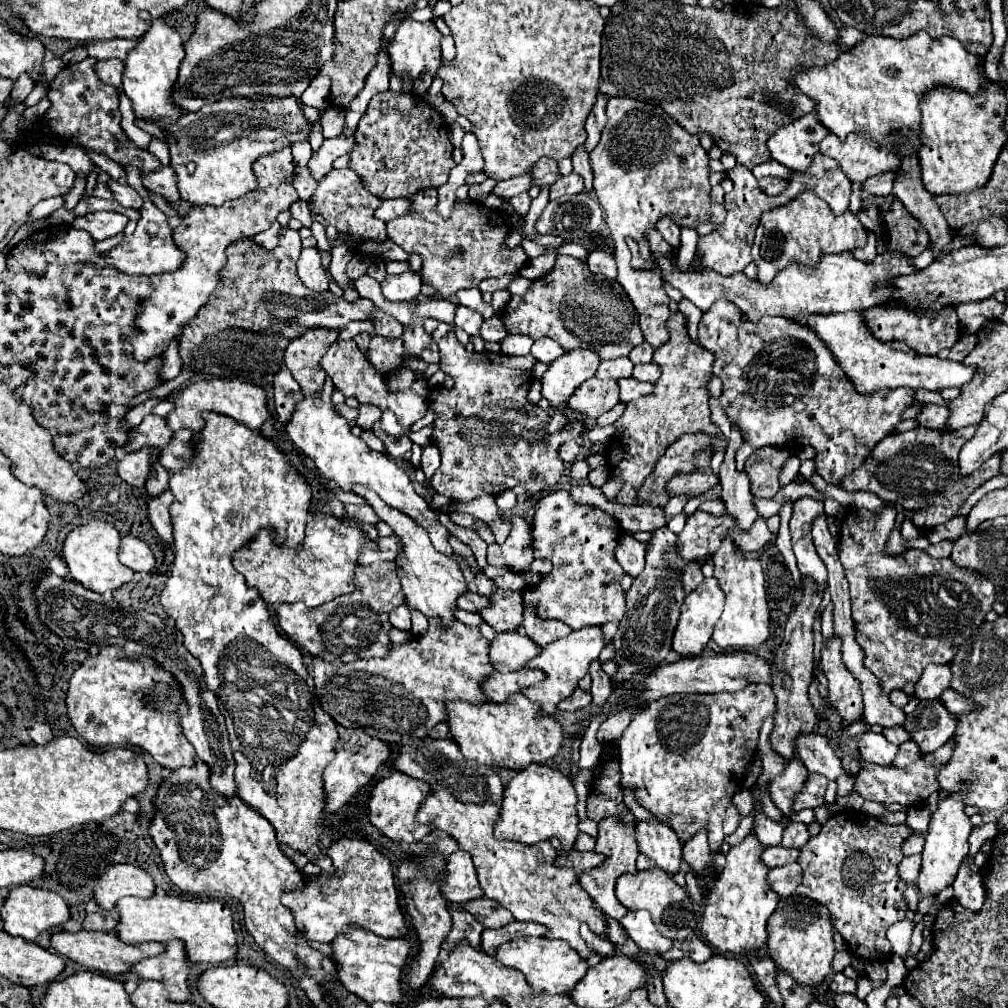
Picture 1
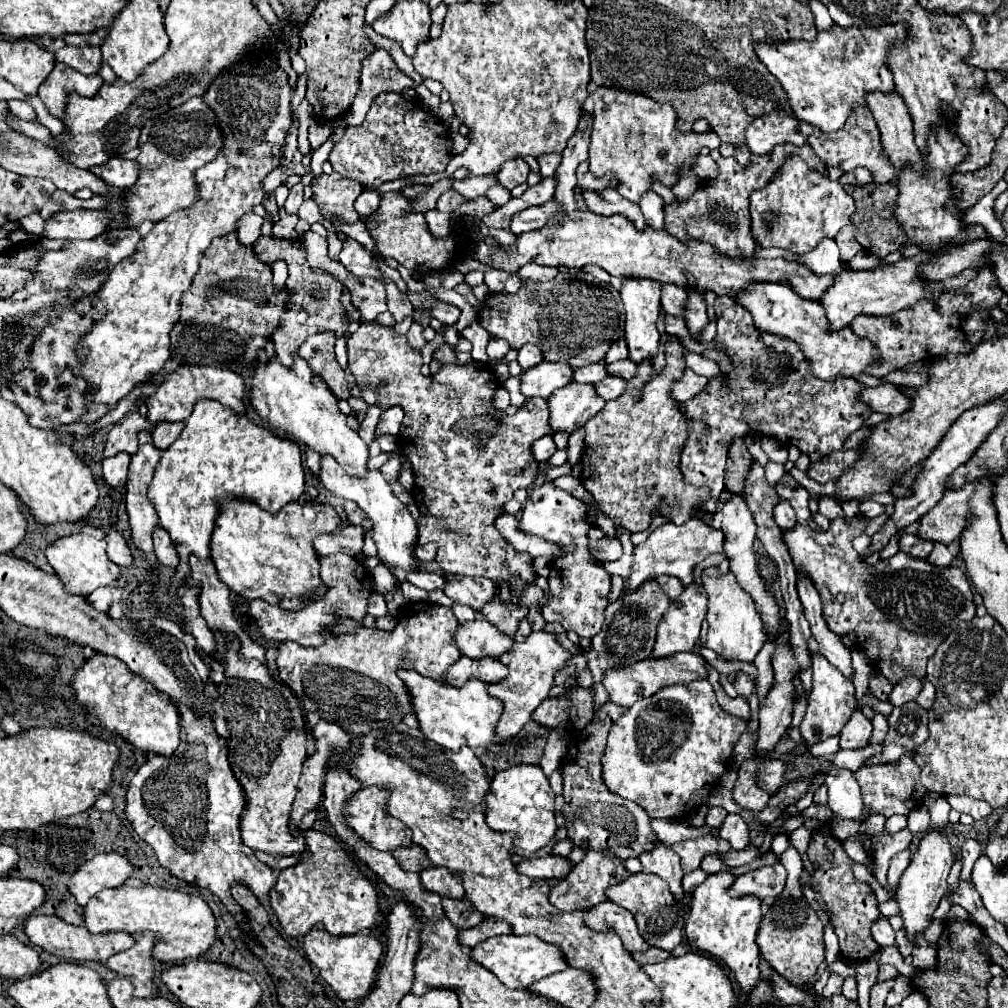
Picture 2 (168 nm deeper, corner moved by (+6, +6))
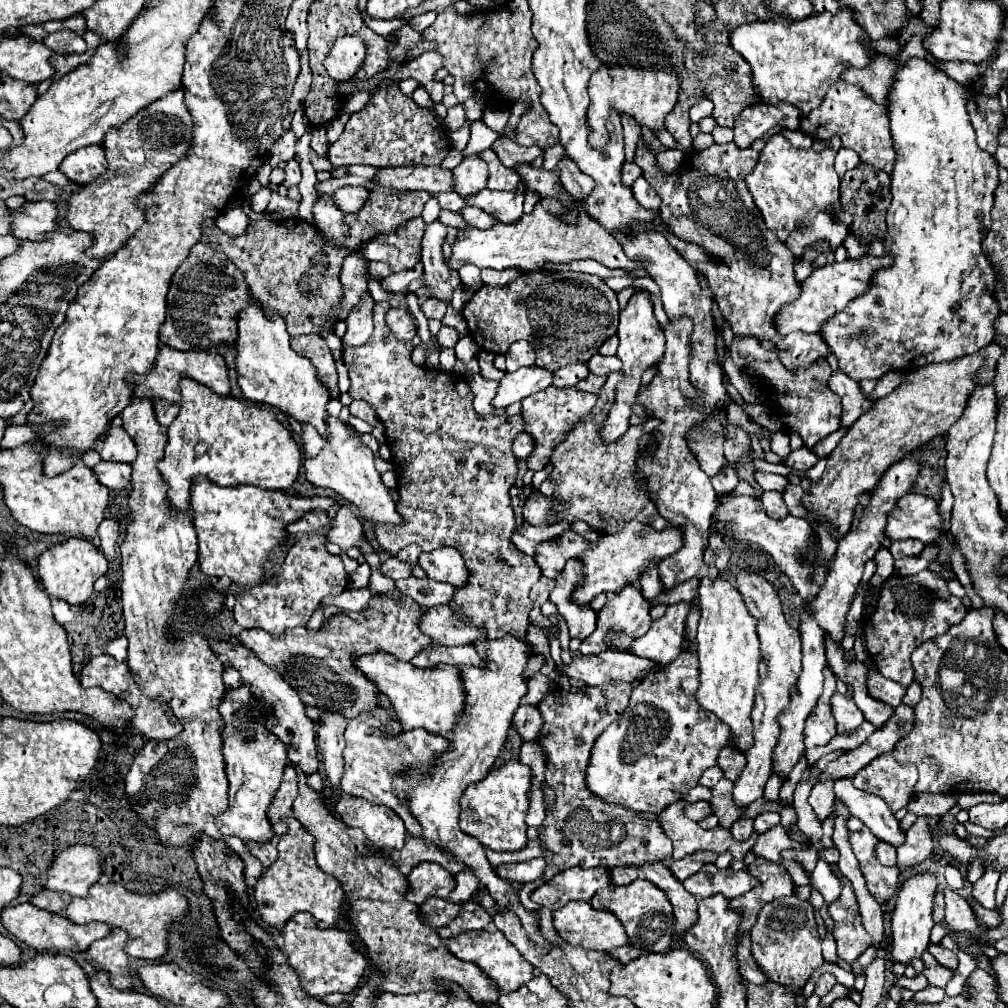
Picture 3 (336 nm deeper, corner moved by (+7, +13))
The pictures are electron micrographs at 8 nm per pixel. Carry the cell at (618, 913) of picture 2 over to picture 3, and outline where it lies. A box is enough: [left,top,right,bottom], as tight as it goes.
[553,902,627,952]

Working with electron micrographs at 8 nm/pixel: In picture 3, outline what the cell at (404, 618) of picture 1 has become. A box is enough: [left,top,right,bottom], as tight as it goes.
[319,588,371,610]

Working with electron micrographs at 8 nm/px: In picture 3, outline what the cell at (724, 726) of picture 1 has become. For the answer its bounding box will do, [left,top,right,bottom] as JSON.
[585,652,729,812]

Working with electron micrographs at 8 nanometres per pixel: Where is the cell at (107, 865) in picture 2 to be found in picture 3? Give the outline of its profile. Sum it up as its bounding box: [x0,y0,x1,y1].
[47,846,101,896]

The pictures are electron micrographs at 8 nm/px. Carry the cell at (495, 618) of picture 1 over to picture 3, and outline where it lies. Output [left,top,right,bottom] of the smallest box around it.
[417,546,469,588]

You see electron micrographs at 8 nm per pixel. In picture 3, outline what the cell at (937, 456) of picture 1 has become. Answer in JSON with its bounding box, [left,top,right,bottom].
[783,446,817,472]

